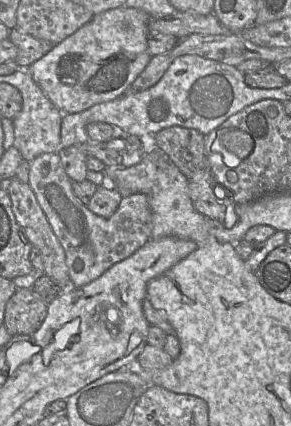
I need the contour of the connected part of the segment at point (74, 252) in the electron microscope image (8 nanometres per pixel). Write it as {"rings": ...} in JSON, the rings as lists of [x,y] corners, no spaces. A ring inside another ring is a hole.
{"rings":[[[43,153],[29,162],[28,184],[33,190],[51,229],[64,249],[72,287],[82,287],[99,278],[110,267],[131,256],[151,239],[152,213],[147,194],[136,192],[124,196],[110,217],[98,216],[75,196],[72,189],[73,181],[66,174],[58,153]]]}

